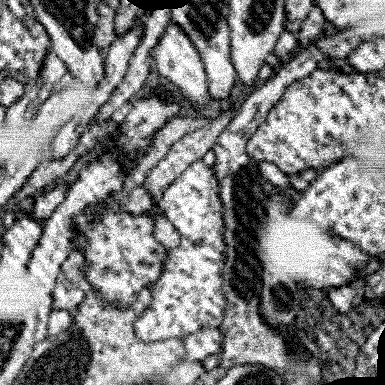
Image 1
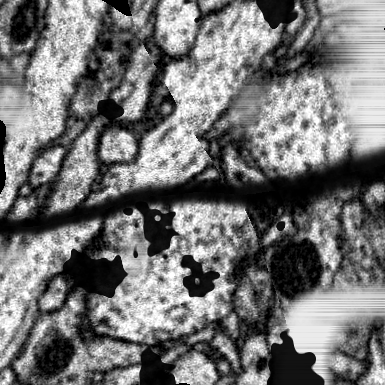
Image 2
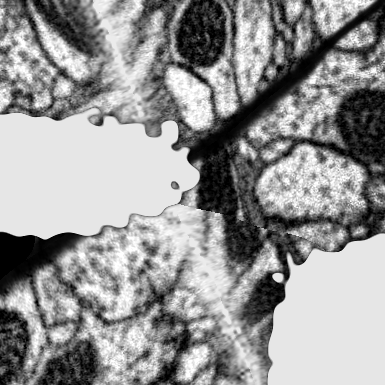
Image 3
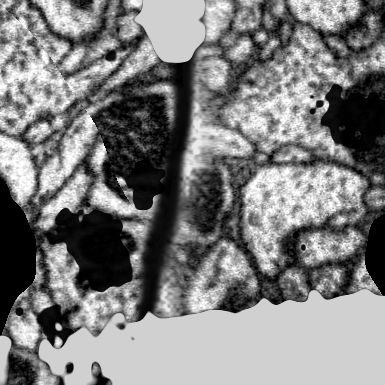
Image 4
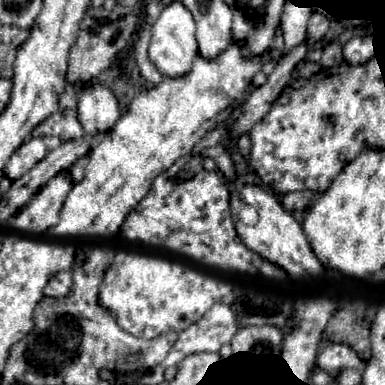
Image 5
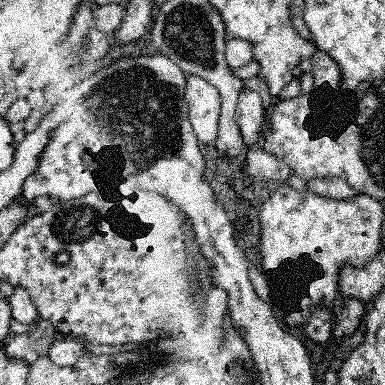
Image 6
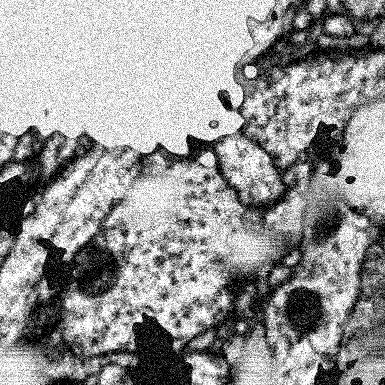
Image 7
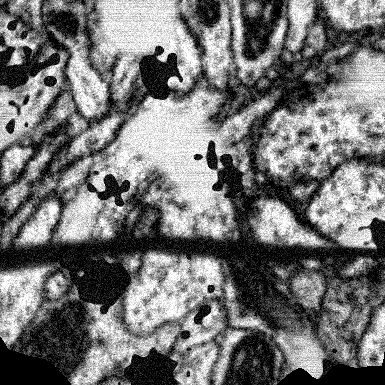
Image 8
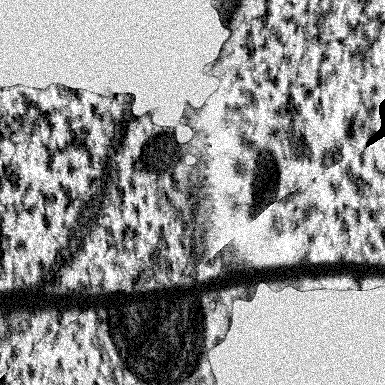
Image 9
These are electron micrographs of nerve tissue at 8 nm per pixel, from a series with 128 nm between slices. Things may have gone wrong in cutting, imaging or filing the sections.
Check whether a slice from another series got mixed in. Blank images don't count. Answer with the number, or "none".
9

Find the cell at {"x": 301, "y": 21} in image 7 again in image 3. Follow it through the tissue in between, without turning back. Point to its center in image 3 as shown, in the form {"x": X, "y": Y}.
{"x": 293, "y": 4}

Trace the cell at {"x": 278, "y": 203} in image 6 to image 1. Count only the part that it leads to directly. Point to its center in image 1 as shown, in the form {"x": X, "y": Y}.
{"x": 353, "y": 200}

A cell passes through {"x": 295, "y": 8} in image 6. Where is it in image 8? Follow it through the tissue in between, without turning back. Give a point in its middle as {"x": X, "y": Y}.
{"x": 316, "y": 40}

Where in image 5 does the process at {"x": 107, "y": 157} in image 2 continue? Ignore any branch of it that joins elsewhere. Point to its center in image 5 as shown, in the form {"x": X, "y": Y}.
{"x": 98, "y": 109}

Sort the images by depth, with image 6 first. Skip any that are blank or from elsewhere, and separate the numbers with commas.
6, 4, 3, 1, 8, 5, 2, 7

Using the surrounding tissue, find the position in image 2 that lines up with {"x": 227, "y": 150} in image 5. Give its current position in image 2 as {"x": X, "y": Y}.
{"x": 231, "y": 142}

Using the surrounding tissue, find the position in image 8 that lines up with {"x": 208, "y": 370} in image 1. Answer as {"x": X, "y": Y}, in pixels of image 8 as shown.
{"x": 206, "y": 343}

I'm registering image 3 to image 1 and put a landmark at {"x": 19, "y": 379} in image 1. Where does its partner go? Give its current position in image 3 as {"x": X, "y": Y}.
{"x": 28, "y": 382}

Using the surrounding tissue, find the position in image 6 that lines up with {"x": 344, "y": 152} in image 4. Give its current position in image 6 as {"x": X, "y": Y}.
{"x": 364, "y": 175}

